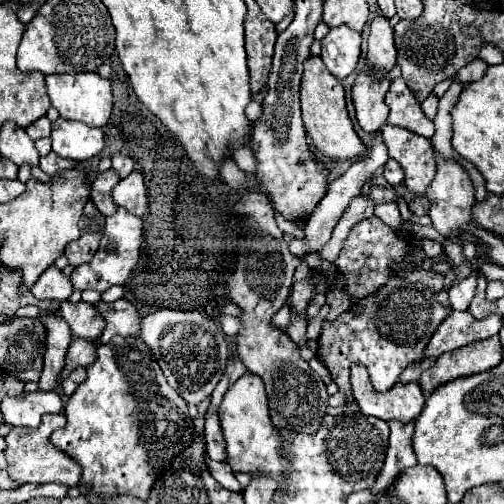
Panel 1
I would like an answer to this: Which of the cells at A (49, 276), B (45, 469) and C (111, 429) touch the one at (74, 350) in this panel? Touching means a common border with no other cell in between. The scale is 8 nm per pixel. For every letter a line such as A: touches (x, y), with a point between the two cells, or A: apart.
A: apart
B: apart
C: touches (96, 356)

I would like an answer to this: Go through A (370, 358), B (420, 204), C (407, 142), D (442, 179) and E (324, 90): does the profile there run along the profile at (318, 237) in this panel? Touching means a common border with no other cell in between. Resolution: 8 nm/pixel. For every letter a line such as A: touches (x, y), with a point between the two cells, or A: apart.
A: apart
B: apart
C: touches (384, 144)
D: apart
E: touches (359, 157)

